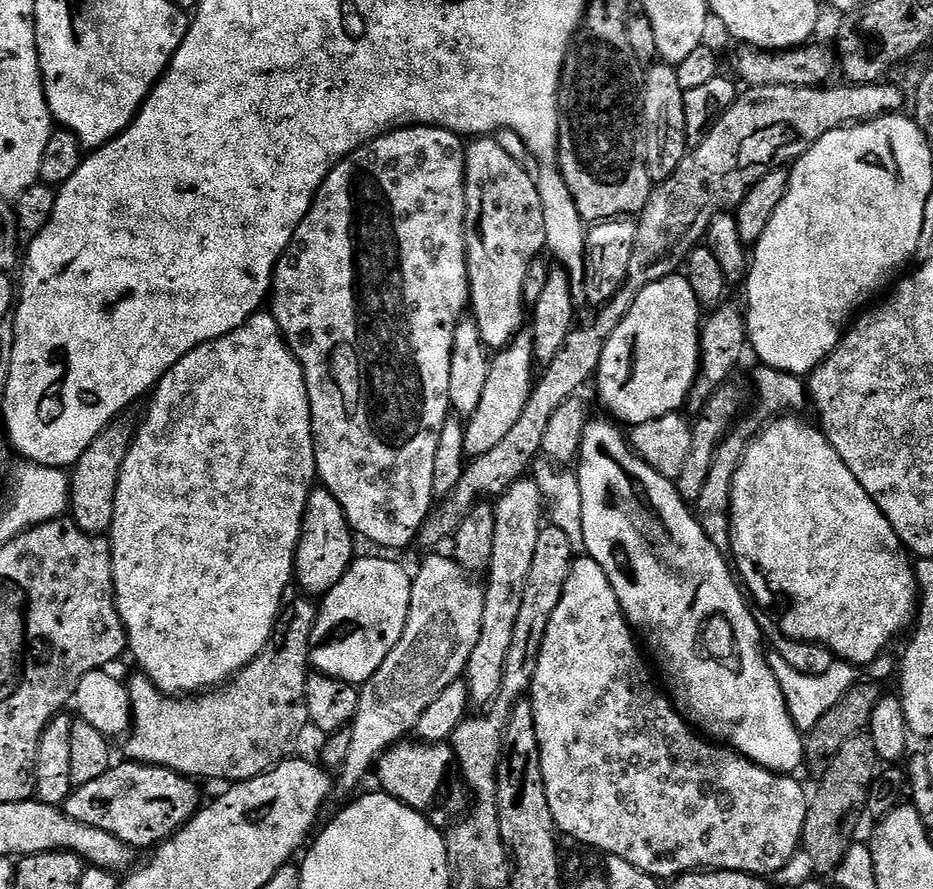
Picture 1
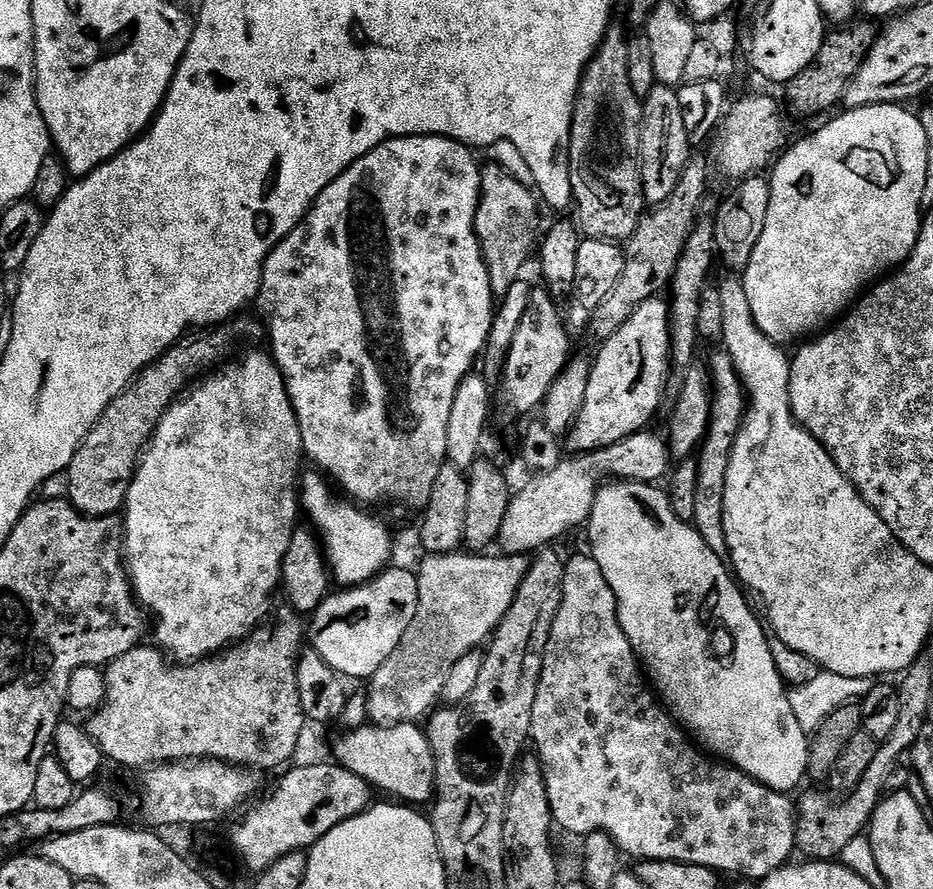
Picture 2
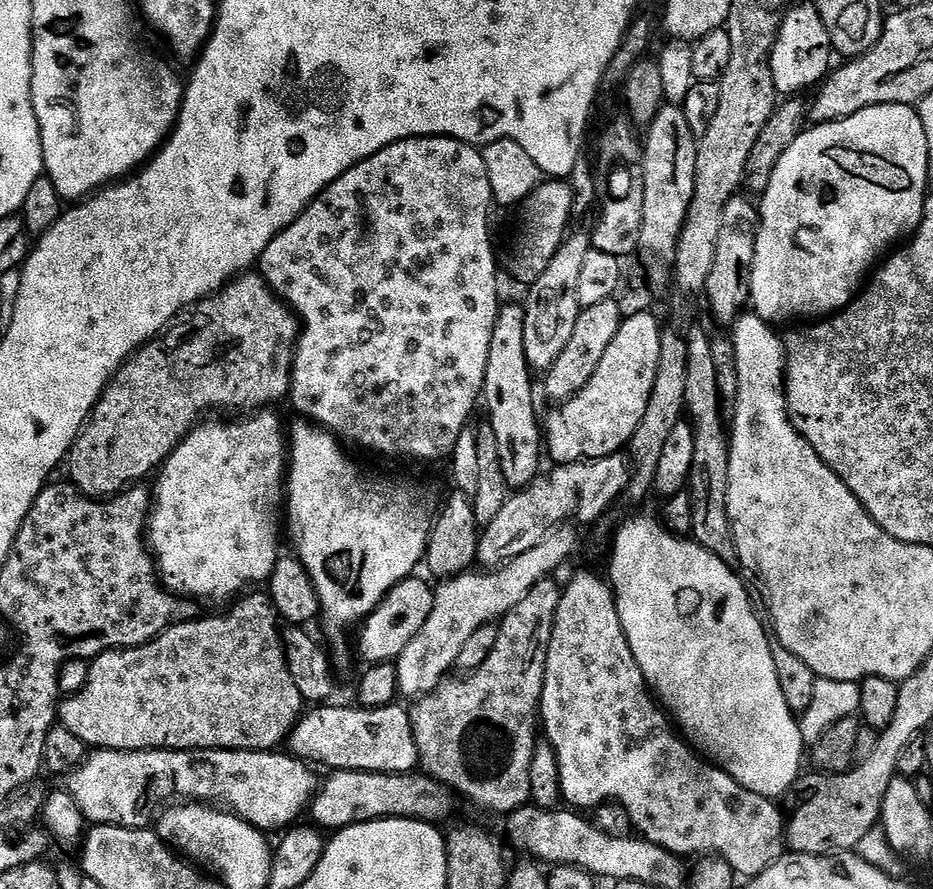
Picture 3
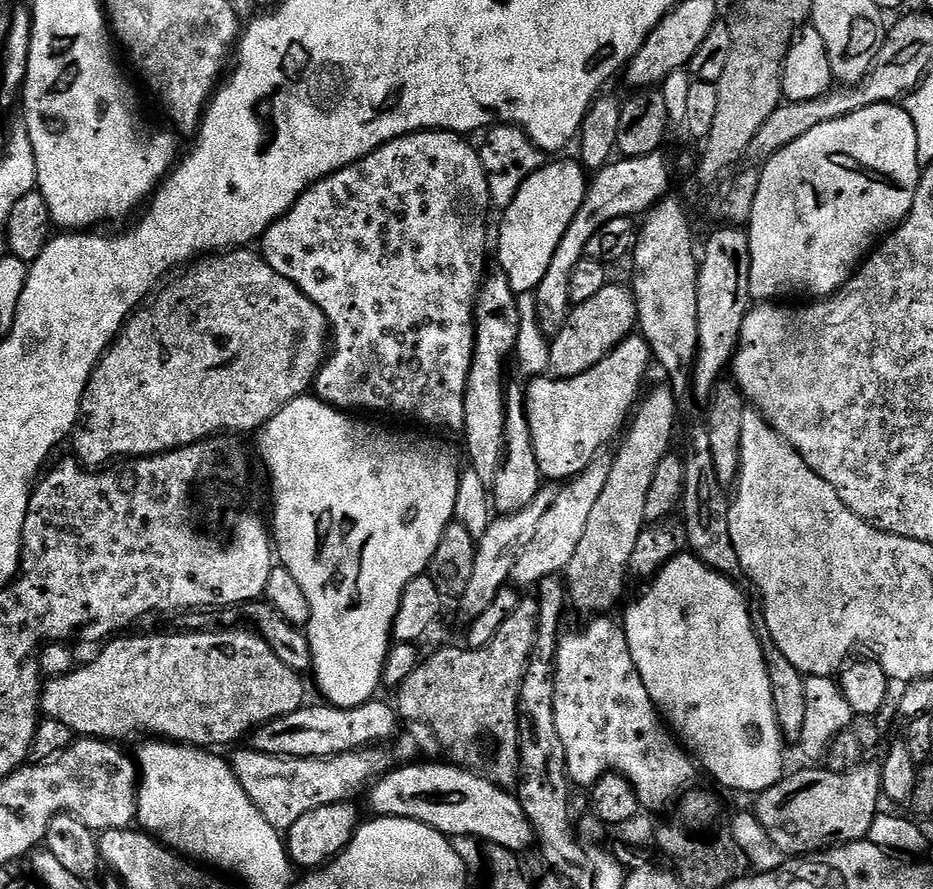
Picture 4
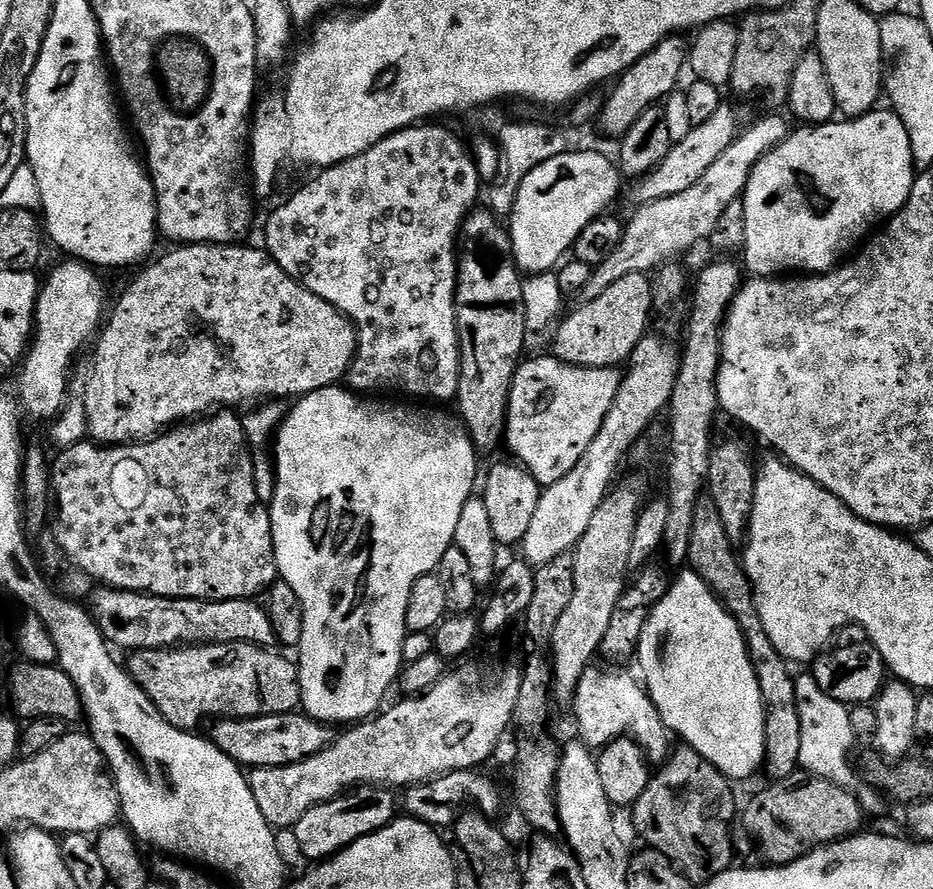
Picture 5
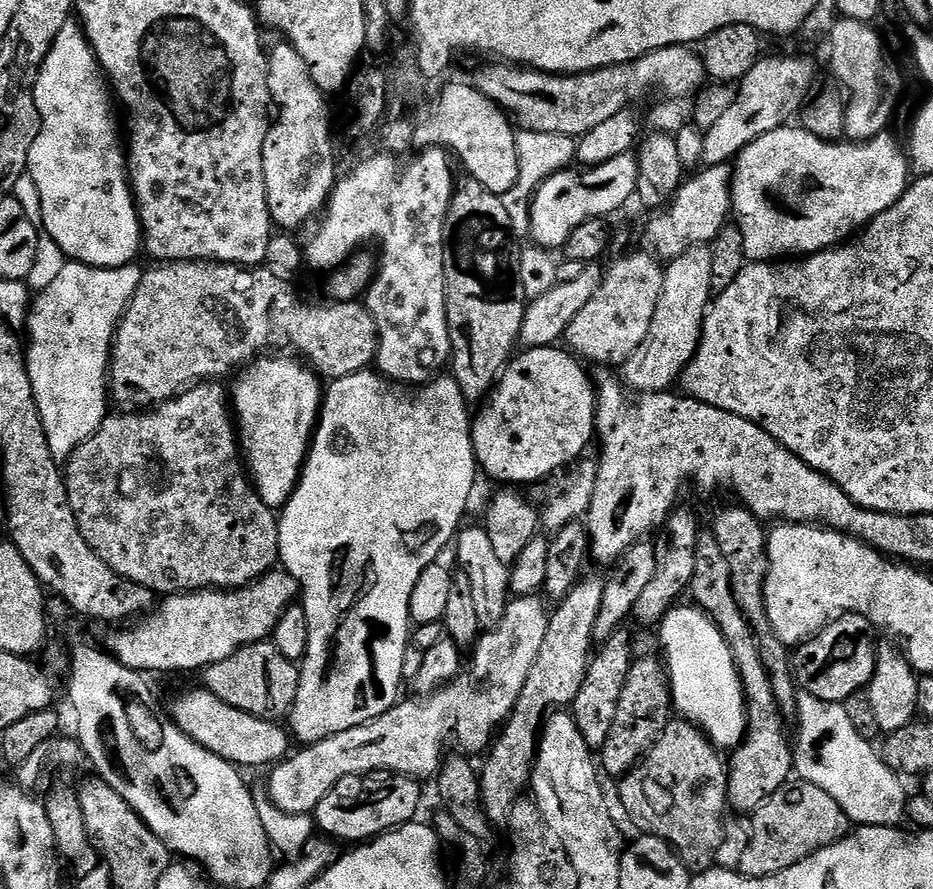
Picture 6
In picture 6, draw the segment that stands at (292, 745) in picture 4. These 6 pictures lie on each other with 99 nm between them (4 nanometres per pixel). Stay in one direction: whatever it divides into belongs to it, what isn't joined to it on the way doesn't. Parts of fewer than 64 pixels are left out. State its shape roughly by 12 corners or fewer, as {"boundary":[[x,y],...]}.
{"boundary":[[203,686],[170,707],[191,740],[241,769],[289,755],[287,727]]}

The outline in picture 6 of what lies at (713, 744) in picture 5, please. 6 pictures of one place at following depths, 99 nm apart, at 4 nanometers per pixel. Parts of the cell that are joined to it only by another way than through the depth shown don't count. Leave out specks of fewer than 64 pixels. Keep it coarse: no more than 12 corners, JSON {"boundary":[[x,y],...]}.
{"boundary":[[707,612],[658,625],[675,711],[717,748],[748,730],[730,646]]}

